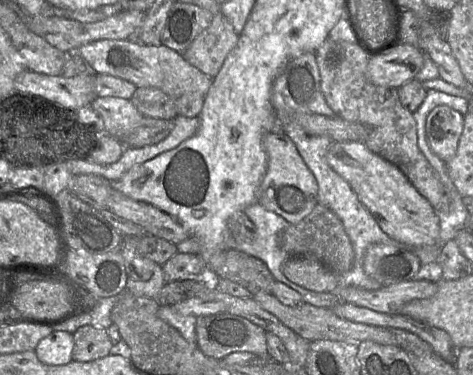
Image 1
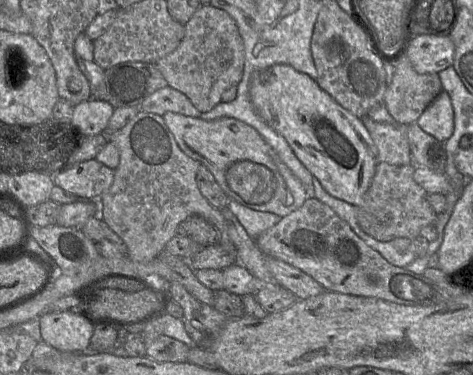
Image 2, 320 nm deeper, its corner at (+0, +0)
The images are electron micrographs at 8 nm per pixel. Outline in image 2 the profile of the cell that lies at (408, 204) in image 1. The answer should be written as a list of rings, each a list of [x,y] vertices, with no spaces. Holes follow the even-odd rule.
[[[285,64],[255,71],[249,93],[256,114],[286,139],[331,196],[354,206],[362,203],[378,160],[376,146],[360,118],[340,106],[310,76]]]

